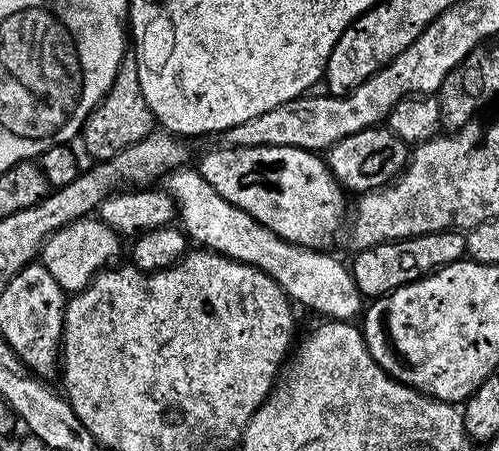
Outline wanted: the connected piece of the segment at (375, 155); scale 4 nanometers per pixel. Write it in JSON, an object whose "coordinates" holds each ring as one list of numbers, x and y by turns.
{"coordinates":[[377,125,361,132,353,132,353,136,345,136,345,140,326,151,325,161,344,191,355,190,356,195,361,195,394,182,406,168,408,157,408,143,401,141,393,131]]}

